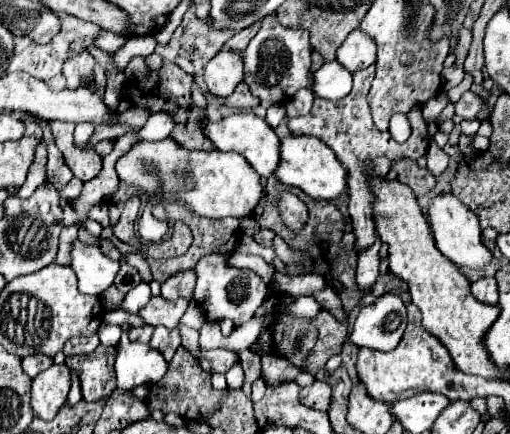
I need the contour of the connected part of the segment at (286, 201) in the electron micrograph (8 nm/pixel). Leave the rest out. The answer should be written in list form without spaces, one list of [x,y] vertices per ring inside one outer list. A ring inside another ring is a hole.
[[[284,192],[278,200],[280,204],[280,212],[282,212],[282,220],[290,230],[300,230],[306,224],[306,206],[300,202],[300,198],[296,198],[290,192]]]

